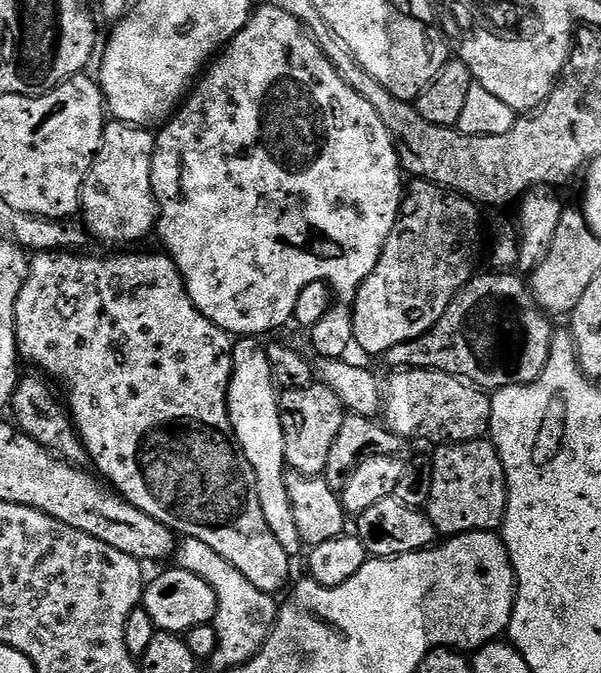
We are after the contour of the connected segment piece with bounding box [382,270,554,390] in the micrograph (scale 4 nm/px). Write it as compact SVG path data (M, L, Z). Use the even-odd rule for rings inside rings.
M488 270L485 276L473 275L468 285L452 299L452 305L445 310L442 318L438 318L438 322L429 332L385 352L383 363L388 363L392 370L434 368L438 372L459 376L481 390L509 388L515 384L534 382L540 377L548 361L554 335L551 324L553 321L536 305L532 289L526 283L525 277L520 274L511 276L512 274L508 270Z

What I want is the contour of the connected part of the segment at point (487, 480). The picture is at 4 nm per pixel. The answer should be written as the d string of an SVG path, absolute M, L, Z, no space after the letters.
M491 439L437 447L432 456L432 469L434 486L430 486L426 514L441 537L451 538L464 532L490 532L503 525L508 483Z

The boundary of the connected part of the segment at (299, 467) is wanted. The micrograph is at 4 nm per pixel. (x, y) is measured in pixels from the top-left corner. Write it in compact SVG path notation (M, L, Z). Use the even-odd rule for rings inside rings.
M319 382L302 390L281 391L278 399L282 434L286 442L285 465L291 471L301 472L303 476L323 477L330 450L334 447L334 438L338 438L338 430L342 430L346 415L344 403L338 398L338 394L334 394L334 390Z

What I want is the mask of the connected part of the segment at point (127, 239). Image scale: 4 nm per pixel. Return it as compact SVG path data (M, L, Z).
M120 120L105 123L104 137L96 155L92 169L80 192L82 224L93 237L109 240L112 244L132 244L143 236L153 235L158 224L156 195L152 189L152 155L156 149L156 136L148 128L139 128L133 124L123 124Z

